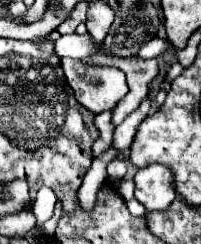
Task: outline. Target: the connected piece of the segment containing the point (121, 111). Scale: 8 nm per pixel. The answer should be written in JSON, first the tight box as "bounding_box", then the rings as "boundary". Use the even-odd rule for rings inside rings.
{"bounding_box":[86,57,158,125],"boundary":[[[88,57],[86,61],[94,61],[94,63],[102,63],[102,65],[116,65],[118,69],[122,69],[128,77],[128,87],[130,93],[124,97],[124,101],[120,101],[120,105],[116,105],[116,109],[112,111],[112,119],[114,125],[120,125],[150,93],[150,83],[154,81],[154,77],[158,75],[158,61],[156,59],[148,59],[148,61],[136,61],[136,59],[110,59],[110,57]]]}

